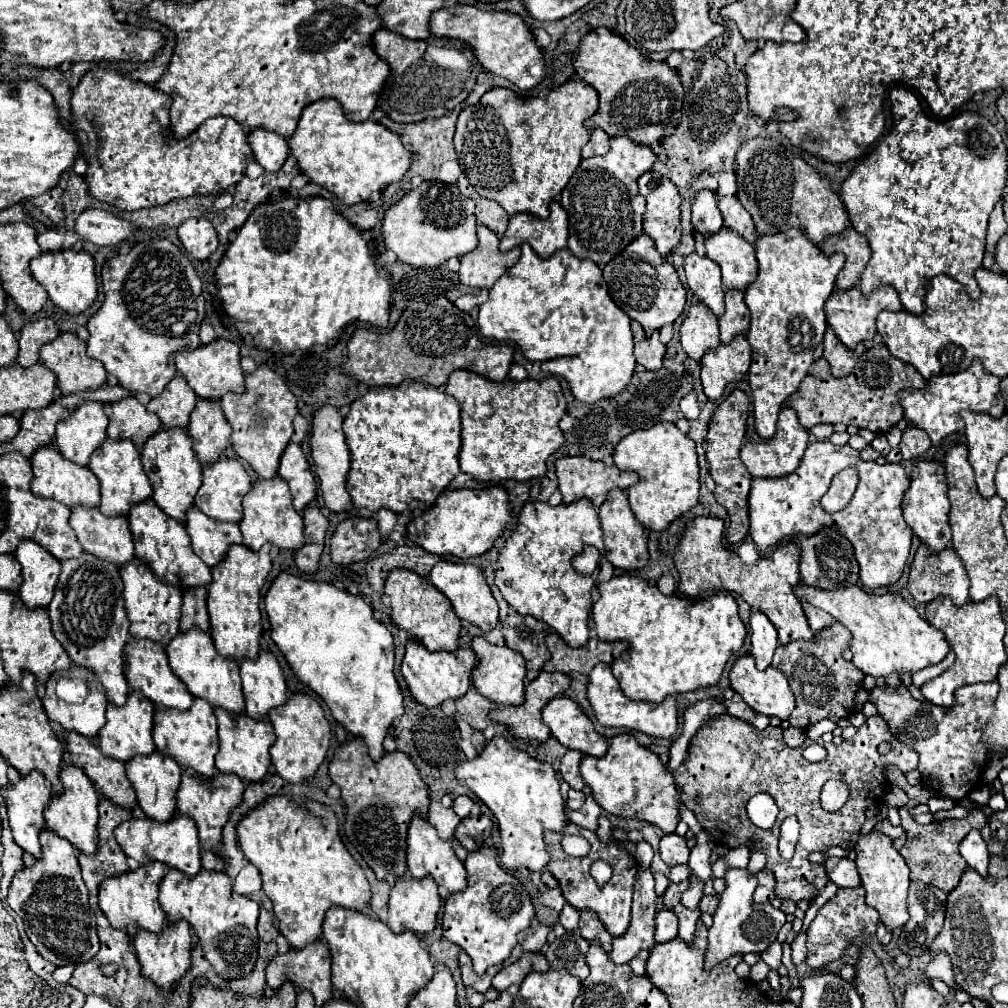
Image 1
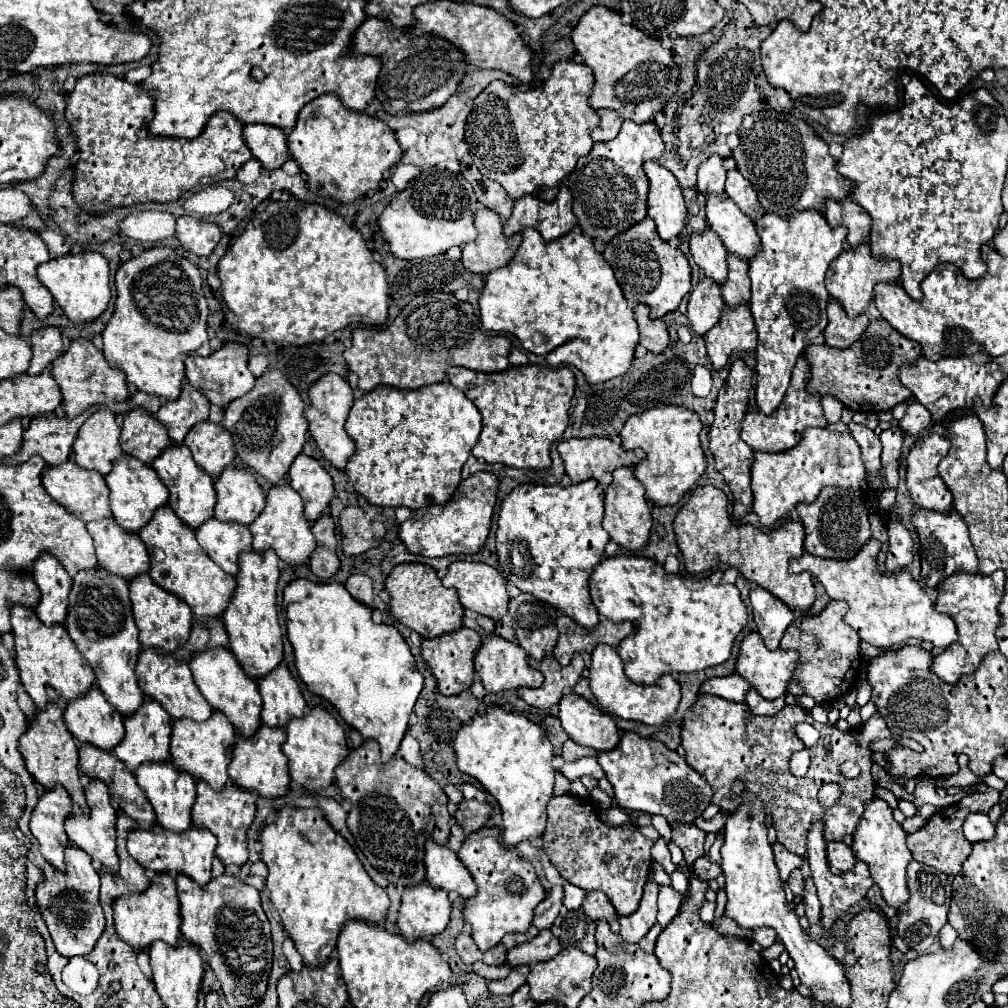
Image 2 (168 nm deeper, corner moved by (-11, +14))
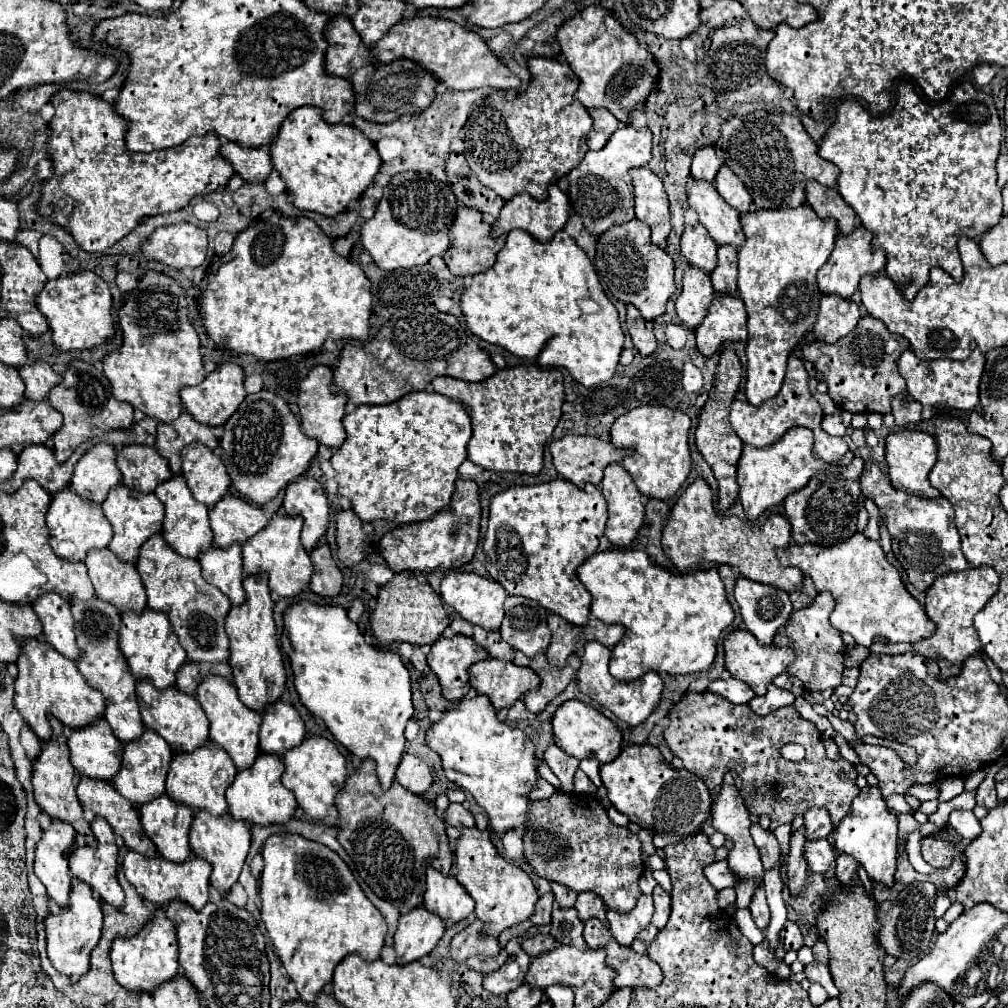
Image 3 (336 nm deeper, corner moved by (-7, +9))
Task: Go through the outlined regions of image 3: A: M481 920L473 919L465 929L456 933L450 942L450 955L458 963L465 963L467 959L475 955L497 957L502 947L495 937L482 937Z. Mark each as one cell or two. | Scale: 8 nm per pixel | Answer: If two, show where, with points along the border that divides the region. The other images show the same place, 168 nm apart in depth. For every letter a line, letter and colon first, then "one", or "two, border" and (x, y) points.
A: one

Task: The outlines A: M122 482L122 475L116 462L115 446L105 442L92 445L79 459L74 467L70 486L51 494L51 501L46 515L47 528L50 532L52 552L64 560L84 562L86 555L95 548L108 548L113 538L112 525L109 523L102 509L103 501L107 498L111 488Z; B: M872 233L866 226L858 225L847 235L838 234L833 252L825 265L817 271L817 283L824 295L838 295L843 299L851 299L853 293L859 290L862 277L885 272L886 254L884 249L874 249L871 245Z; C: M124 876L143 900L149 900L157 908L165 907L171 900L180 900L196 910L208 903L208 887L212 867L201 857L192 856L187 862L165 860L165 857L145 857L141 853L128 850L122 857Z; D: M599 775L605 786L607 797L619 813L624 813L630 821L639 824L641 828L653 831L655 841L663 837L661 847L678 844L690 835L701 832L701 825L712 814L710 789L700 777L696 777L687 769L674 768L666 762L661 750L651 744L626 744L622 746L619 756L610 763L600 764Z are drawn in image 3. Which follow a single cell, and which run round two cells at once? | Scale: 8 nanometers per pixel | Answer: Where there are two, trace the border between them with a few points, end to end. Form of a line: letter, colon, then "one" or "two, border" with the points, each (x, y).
A: two, border (70, 485), (80, 496), (90, 499), (94, 503), (101, 504)
B: one
C: one
D: one

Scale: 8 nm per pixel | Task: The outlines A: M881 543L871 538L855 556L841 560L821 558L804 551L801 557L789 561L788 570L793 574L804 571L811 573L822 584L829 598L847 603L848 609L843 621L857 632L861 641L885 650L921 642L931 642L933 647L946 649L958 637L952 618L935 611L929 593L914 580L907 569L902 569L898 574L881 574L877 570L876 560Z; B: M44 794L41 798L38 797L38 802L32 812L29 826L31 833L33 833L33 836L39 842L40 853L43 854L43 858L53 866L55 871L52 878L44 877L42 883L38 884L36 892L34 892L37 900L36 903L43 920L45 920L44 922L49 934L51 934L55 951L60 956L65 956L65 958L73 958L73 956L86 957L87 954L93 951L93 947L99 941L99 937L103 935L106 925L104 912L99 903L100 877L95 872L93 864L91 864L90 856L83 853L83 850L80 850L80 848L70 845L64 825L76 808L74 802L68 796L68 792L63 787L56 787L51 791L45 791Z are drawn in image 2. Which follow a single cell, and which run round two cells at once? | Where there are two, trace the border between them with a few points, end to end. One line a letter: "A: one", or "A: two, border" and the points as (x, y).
A: one
B: two, border (69, 844), (63, 851), (65, 870), (63, 872), (55, 870)

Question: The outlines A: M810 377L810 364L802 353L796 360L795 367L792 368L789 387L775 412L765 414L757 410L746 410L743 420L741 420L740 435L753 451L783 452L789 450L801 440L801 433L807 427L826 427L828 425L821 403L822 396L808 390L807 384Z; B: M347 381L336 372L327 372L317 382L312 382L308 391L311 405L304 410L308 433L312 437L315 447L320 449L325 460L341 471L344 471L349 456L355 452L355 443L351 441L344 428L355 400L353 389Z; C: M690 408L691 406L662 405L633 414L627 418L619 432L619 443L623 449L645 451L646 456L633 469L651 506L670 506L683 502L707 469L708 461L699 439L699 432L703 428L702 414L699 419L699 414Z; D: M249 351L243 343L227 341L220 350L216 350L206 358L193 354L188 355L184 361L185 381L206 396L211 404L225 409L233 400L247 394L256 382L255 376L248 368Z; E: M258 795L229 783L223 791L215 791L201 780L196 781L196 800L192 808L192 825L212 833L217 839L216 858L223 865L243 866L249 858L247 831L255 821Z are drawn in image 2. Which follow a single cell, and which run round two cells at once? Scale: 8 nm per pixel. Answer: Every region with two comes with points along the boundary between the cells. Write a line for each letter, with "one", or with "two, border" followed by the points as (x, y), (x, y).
A: one
B: one
C: one
D: one
E: one

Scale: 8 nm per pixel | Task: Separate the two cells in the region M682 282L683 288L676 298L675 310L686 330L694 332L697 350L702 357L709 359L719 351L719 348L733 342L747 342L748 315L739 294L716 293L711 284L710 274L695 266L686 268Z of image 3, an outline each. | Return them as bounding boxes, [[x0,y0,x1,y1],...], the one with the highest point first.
[[675,266,716,331],[693,293,747,359]]

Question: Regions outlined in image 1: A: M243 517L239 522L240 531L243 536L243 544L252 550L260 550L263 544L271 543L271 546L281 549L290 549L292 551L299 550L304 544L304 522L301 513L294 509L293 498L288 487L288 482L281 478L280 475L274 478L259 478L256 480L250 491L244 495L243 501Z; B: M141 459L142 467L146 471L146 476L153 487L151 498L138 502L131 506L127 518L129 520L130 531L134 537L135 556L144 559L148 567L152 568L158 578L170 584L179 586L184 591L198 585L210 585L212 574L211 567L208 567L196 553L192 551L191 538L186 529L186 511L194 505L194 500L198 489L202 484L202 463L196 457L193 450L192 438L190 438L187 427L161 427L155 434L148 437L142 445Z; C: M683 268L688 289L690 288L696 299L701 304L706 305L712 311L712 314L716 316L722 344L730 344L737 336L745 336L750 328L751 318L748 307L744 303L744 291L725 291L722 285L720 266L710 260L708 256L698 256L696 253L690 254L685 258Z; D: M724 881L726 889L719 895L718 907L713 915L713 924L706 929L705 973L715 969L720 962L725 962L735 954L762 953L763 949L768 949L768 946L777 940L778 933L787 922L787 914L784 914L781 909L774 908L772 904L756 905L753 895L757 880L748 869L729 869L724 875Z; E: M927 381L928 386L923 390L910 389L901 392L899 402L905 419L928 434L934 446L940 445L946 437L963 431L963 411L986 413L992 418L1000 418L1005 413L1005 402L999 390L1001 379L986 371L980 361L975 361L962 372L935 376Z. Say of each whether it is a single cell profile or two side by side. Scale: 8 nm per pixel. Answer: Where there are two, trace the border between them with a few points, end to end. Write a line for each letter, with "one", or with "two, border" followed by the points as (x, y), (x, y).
A: one
B: two, border (151, 498), (170, 516), (184, 522)
C: two, border (725, 291), (724, 311), (717, 319)
D: one
E: one

